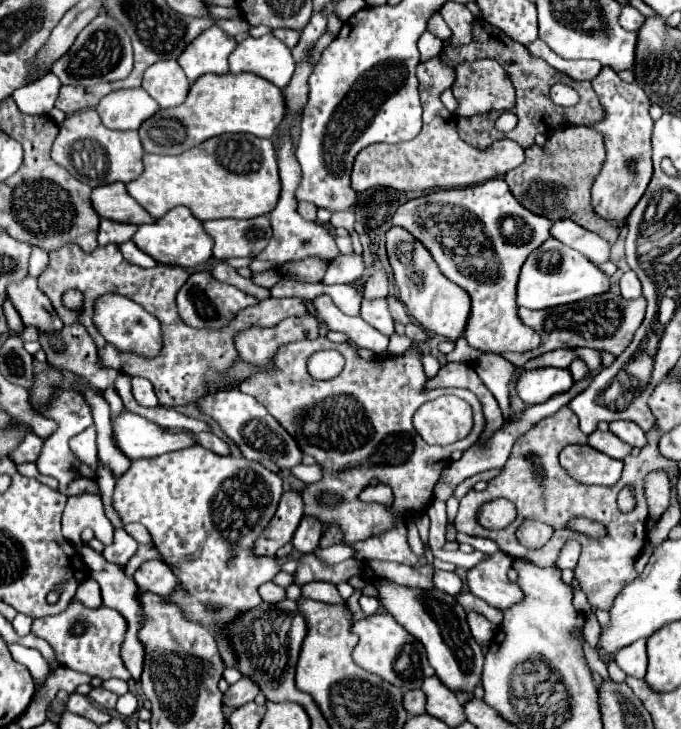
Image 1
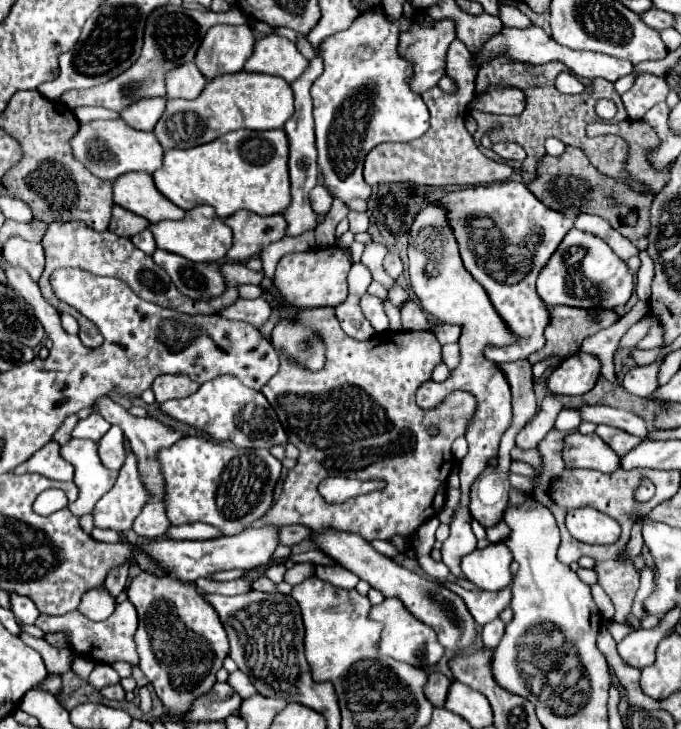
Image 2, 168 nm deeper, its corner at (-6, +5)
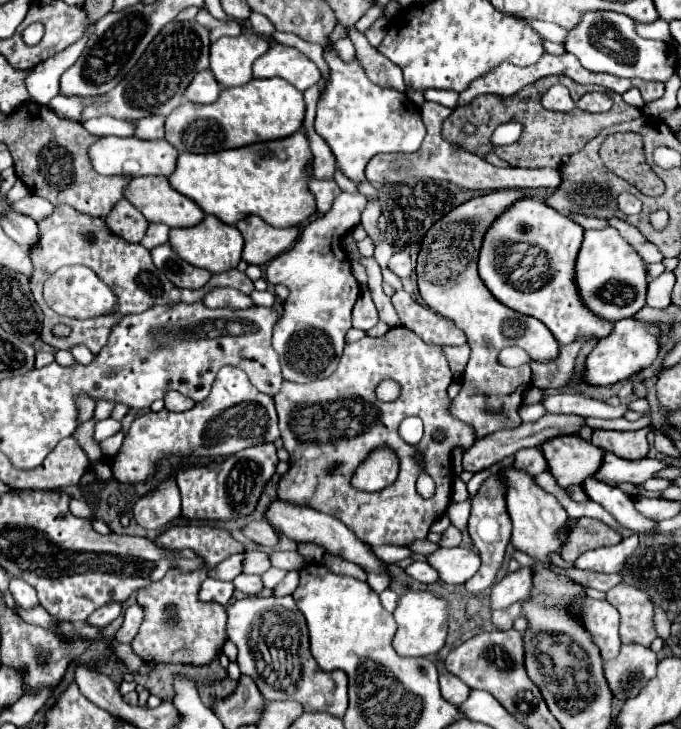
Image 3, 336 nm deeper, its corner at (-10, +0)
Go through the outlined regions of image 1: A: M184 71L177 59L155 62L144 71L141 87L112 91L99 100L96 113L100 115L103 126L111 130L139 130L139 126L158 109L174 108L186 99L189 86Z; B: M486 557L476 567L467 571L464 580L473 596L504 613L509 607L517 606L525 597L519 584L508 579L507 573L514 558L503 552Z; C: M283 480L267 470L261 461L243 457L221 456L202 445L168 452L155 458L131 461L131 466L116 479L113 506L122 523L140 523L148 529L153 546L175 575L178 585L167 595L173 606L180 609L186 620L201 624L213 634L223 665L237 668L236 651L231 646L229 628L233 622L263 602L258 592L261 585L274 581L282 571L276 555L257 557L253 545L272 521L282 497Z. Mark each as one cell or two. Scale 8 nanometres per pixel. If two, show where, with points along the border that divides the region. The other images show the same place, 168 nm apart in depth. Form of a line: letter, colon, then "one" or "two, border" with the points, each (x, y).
A: two, border (141, 86), (158, 104), (159, 108)
B: one
C: one

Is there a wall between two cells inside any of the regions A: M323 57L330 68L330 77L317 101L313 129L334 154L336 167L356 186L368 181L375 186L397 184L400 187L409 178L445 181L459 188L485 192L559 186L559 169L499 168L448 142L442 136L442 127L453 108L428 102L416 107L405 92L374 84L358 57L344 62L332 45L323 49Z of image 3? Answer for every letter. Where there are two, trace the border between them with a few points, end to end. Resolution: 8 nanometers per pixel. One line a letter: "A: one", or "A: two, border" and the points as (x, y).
A: two, border (419, 107), (426, 129), (420, 146), (412, 152), (378, 153), (365, 165), (367, 180)

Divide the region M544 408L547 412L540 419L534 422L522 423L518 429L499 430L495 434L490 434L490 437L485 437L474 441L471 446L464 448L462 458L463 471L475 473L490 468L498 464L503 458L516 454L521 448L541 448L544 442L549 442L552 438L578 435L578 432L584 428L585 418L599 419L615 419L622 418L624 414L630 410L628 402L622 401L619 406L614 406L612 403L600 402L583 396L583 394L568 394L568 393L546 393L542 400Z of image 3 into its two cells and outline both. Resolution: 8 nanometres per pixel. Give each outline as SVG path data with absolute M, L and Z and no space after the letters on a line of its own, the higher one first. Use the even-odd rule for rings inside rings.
M546 393L542 400L548 413L560 415L579 415L583 418L615 419L622 418L630 410L628 402L622 401L619 406L600 402L583 396L583 394Z
M546 413L540 419L534 422L522 423L518 426L518 429L512 430L499 430L495 434L490 434L490 437L485 437L474 441L471 446L464 448L462 458L463 471L475 473L490 468L495 464L498 464L503 458L510 456L510 454L516 454L521 448L541 448L544 442L549 442L552 438L578 435L578 432L584 428L586 422L585 418L579 415L560 415Z

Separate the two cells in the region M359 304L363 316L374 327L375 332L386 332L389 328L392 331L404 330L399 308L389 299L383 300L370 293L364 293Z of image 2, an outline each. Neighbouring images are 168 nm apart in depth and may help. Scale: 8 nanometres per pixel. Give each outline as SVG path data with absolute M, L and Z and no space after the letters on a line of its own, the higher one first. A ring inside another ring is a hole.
M364 293L359 304L363 316L374 327L375 332L382 333L389 329L389 319L383 307L383 299Z
M389 299L383 300L383 307L389 319L389 328L392 329L392 331L403 331L402 315L399 308L393 305Z

